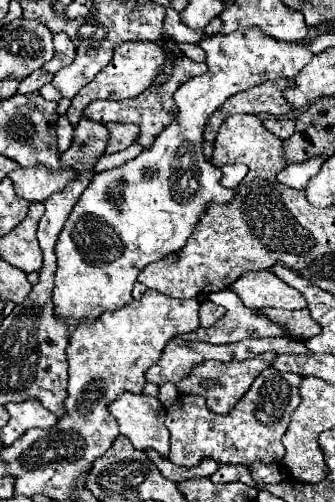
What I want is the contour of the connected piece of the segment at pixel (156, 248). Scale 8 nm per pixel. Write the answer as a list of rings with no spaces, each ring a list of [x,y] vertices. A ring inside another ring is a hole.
[[[254,27],[230,35],[206,35],[200,41],[200,47],[206,51],[208,73],[186,81],[174,93],[178,119],[140,157],[122,167],[96,173],[56,241],[58,269],[52,301],[58,321],[68,327],[68,339],[82,321],[92,323],[102,313],[128,305],[140,271],[168,253],[182,249],[210,205],[232,201],[236,189],[220,185],[222,171],[208,163],[202,153],[202,127],[228,97],[268,79],[300,73],[312,59],[308,43],[316,35],[316,29],[310,29],[308,37],[296,45],[264,37]]]

